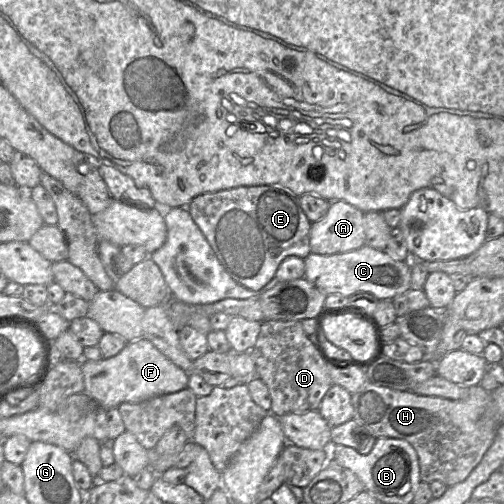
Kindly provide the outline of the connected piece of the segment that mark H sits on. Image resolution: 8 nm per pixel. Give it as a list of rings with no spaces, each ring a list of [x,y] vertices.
[[[367,382],[351,394],[353,419],[376,439],[406,440],[417,452],[421,481],[440,481],[449,487],[470,475],[494,441],[499,425],[490,393],[479,384],[469,387],[465,399],[450,400]]]

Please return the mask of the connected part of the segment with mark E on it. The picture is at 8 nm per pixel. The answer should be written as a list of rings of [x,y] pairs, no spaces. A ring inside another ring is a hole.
[[[278,185],[240,186],[193,198],[186,207],[212,247],[225,271],[239,284],[259,290],[274,276],[281,262],[289,256],[305,259],[310,253],[311,222],[303,212],[299,196]]]

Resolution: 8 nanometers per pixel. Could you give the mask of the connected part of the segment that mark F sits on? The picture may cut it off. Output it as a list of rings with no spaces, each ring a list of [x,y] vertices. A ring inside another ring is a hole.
[[[147,338],[128,342],[115,356],[97,361],[81,360],[85,393],[104,409],[121,403],[140,403],[153,397],[178,392],[188,387],[189,373],[178,367]]]

